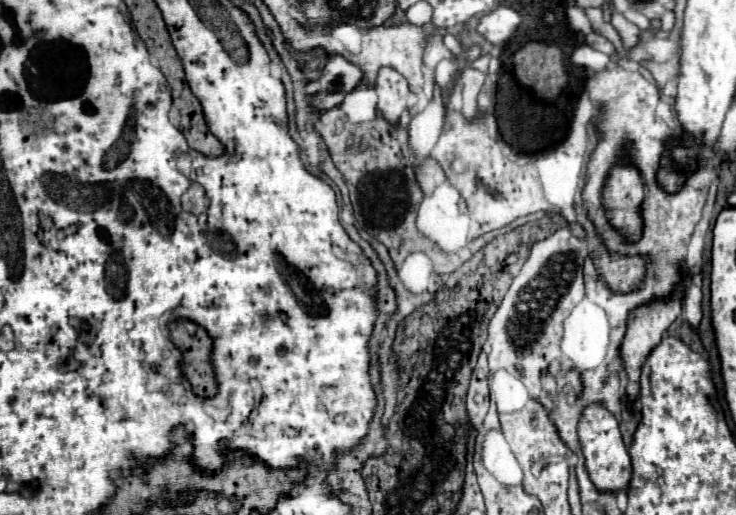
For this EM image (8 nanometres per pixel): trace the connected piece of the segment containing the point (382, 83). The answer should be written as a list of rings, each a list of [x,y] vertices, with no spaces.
[[[382,67],[376,79],[376,93],[378,93],[378,113],[390,123],[396,125],[406,109],[411,109],[417,99],[408,99],[410,85],[408,81],[394,71],[392,67]]]

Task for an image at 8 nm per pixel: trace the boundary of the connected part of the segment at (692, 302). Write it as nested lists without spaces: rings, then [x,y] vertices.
[[[700,279],[691,280],[685,292],[683,301],[684,319],[692,329],[697,329],[702,319],[703,293],[700,287]]]

